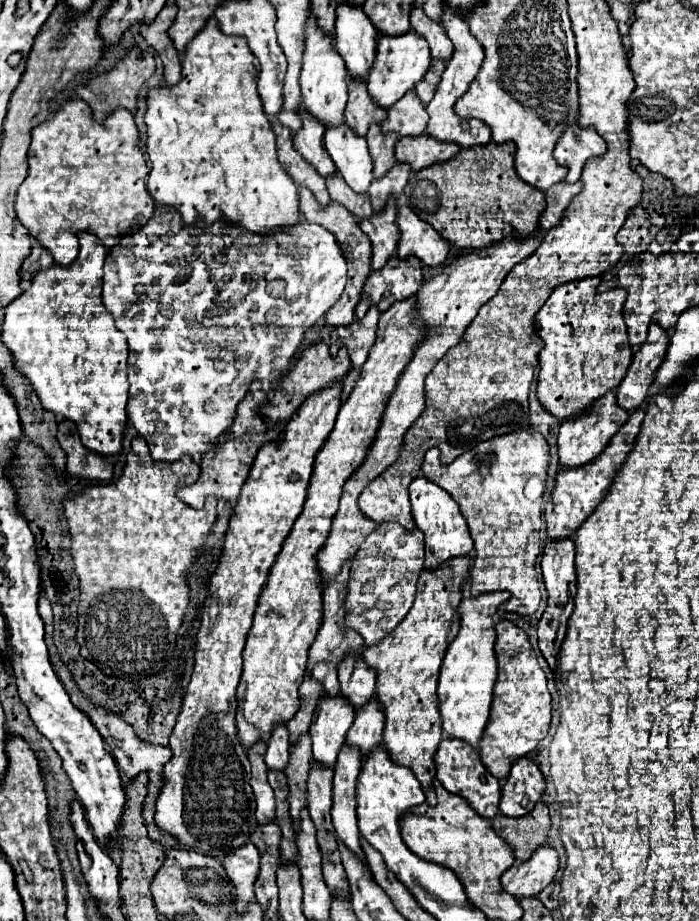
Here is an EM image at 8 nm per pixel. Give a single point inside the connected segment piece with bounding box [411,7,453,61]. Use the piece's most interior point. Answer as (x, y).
(441, 48)

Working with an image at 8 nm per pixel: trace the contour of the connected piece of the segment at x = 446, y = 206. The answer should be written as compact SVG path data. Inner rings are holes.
M489 141L485 147L461 149L449 161L413 171L405 187L407 205L457 247L479 249L489 247L505 235L535 235L539 215L545 211L545 195L519 179L513 167L513 155L513 141L501 145Z

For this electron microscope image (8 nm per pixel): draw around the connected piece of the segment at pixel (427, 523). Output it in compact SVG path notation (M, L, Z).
M417 477L409 485L409 497L417 529L425 533L425 569L435 569L453 557L469 555L473 551L469 527L459 511L459 505L449 497L447 491L443 491L425 477Z

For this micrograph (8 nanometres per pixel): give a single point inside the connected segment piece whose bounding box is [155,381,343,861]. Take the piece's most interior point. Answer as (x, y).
(207, 803)

